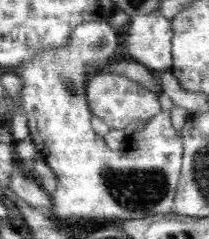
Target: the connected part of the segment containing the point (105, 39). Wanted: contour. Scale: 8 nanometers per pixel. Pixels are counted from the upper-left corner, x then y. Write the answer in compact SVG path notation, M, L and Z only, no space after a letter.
M91 20L87 23L78 24L74 28L74 32L70 32L68 46L40 52L30 62L26 62L16 69L23 84L21 90L22 109L27 114L30 138L34 141L37 152L42 153L45 162L48 166L52 166L52 170L58 176L58 186L52 196L52 210L60 218L72 218L74 216L74 218L124 221L155 215L168 215L173 212L175 193L183 166L184 143L182 130L178 131L174 128L170 113L160 111L150 118L144 128L136 131L132 139L127 138L122 148L117 152L111 150L104 143L104 137L98 136L90 128L92 112L90 112L87 101L87 80L98 72L104 72L103 68L106 65L121 60L122 56L127 56L126 53L121 53L114 57L114 52L118 52L118 46L120 46L118 40L120 40L118 30L113 30L112 25L107 20Z

